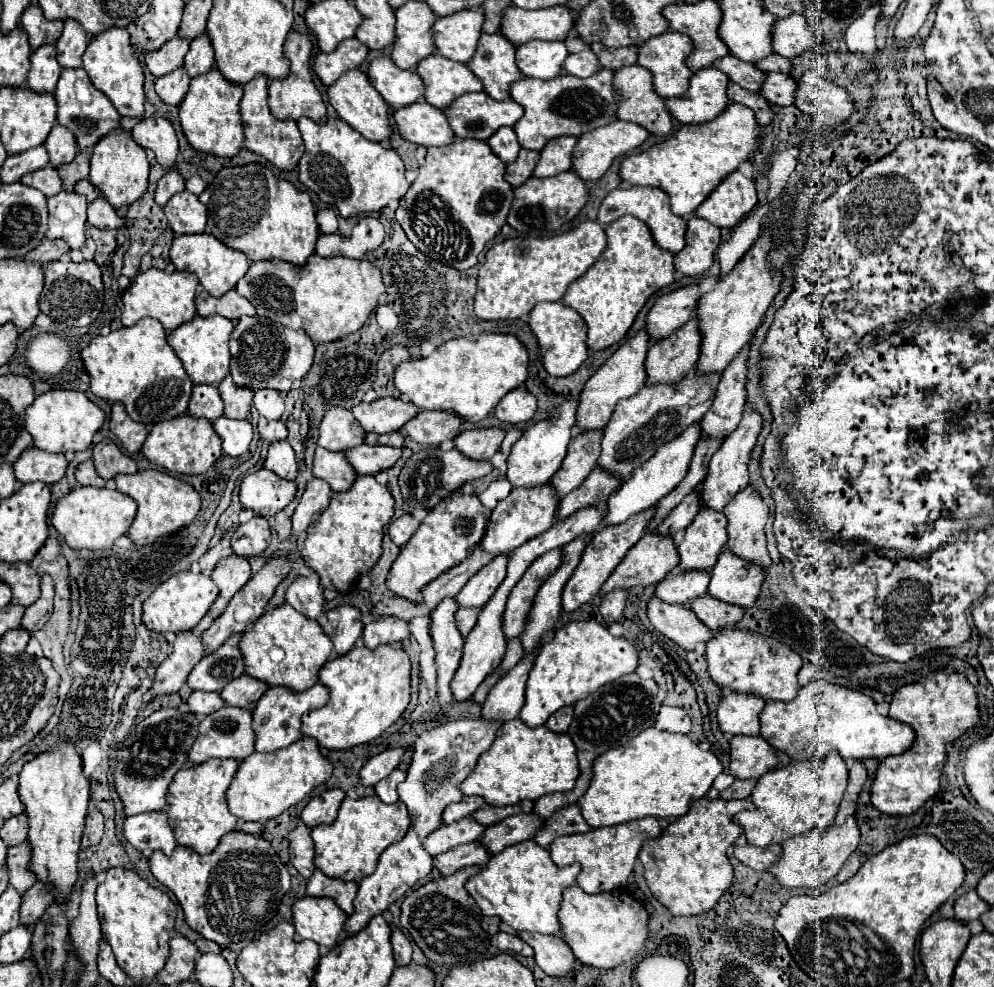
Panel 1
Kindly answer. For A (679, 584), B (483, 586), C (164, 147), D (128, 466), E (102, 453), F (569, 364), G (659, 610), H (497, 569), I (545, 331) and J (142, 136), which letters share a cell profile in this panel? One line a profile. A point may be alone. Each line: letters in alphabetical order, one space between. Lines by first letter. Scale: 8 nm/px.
A
B H
C J
D E
F I
G

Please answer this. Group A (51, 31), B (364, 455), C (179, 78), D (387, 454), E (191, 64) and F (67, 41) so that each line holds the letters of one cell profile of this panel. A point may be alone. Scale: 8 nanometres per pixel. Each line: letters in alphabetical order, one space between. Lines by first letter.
A
B D
C
E
F

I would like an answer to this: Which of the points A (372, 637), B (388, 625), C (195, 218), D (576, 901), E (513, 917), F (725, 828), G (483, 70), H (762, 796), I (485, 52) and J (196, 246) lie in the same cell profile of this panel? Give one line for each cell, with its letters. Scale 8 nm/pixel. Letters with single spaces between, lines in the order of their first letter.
A B
C
D
E
F
G I
H
J

